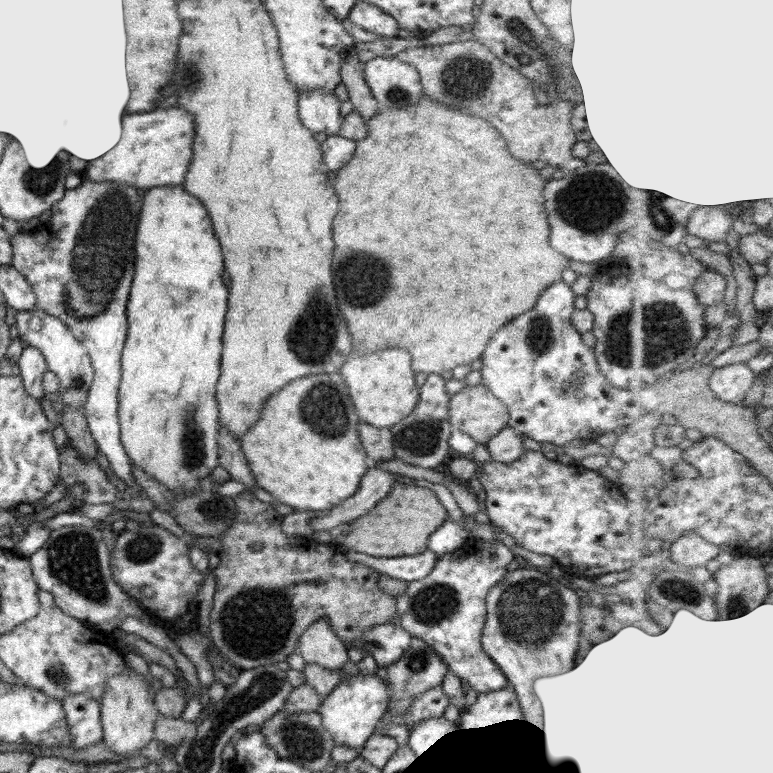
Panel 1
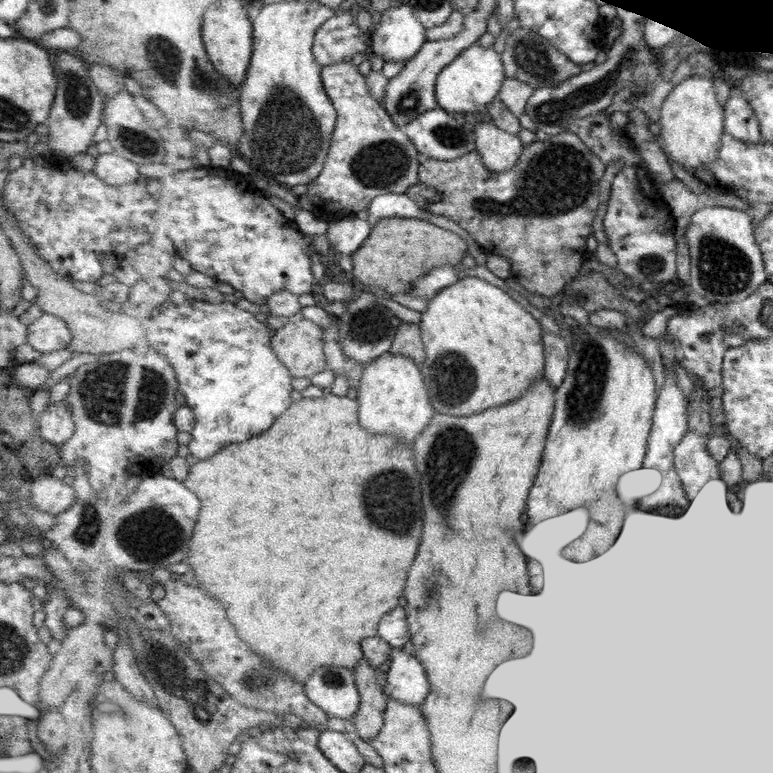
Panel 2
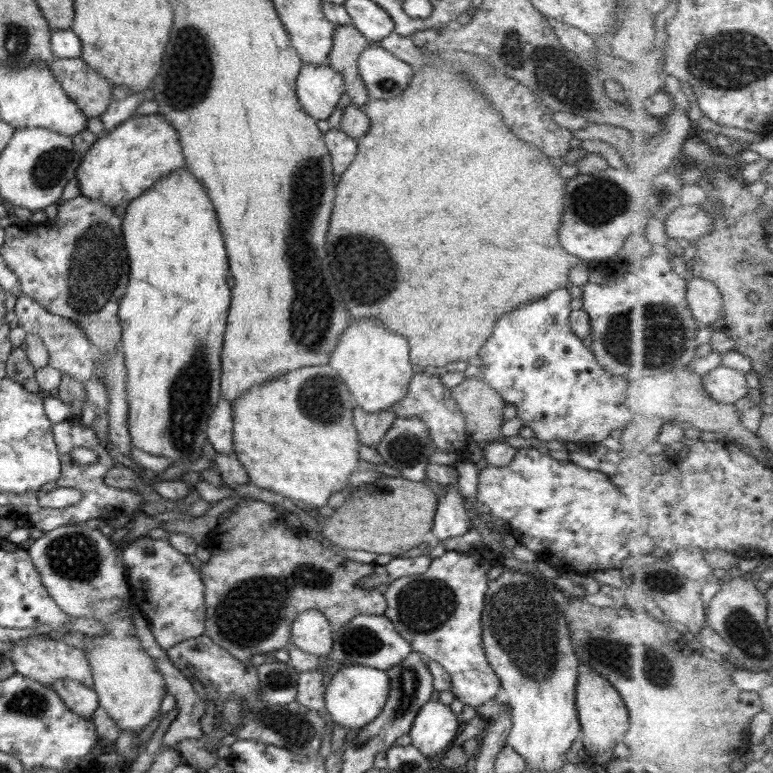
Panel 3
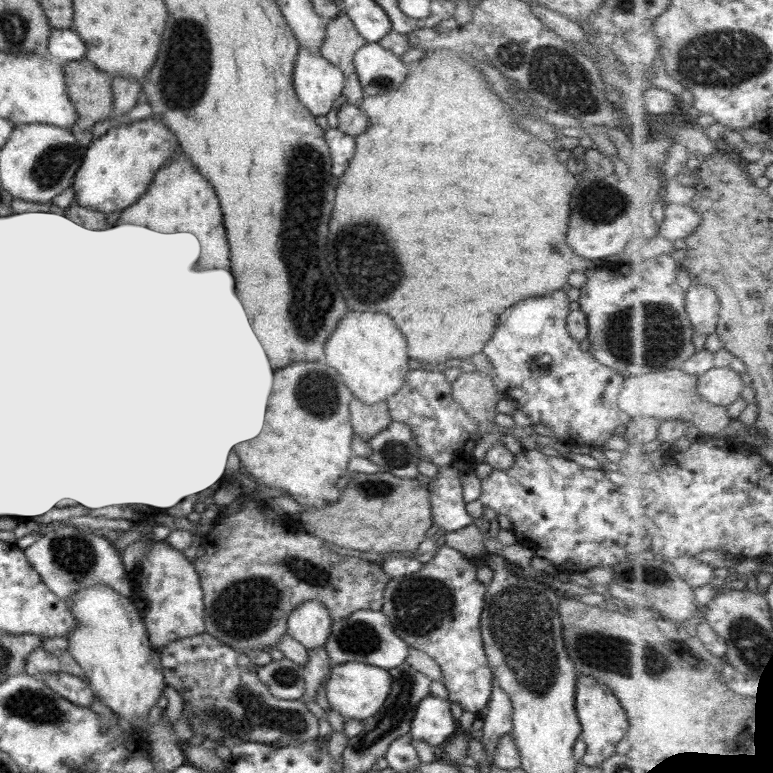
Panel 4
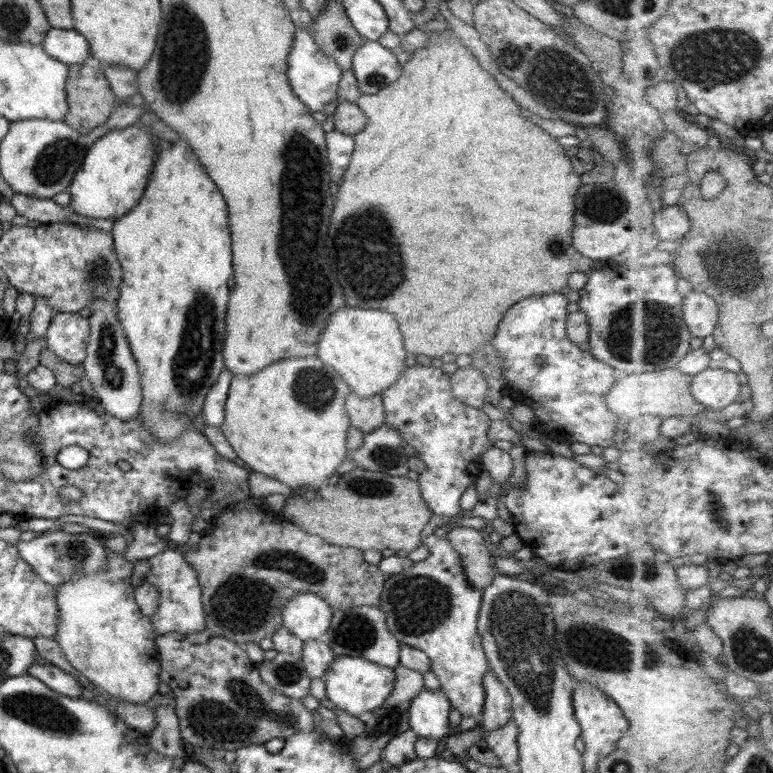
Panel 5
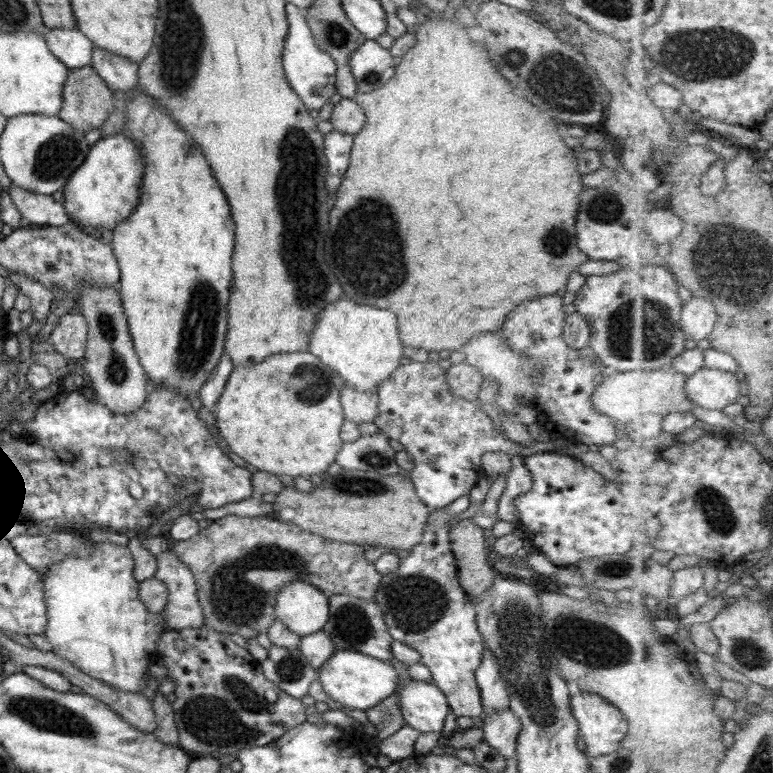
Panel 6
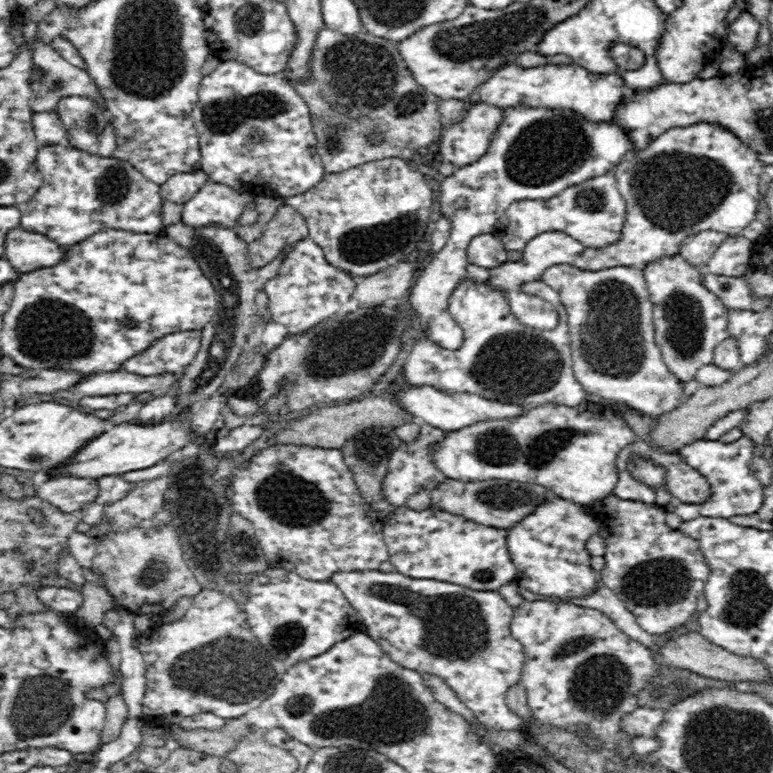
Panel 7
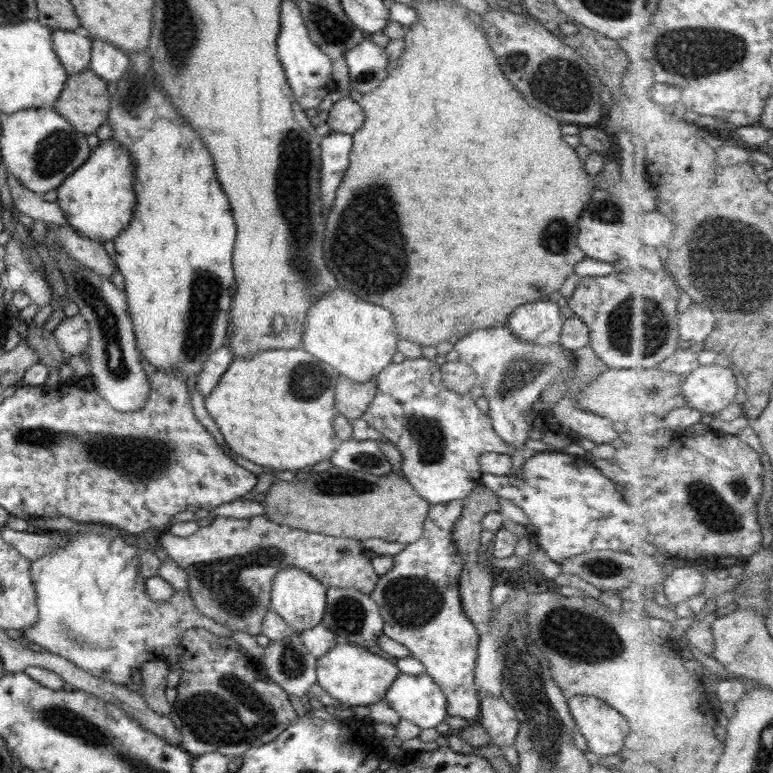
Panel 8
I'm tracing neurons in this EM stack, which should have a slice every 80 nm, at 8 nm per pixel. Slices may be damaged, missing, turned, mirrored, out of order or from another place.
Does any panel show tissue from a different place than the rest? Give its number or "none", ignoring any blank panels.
7

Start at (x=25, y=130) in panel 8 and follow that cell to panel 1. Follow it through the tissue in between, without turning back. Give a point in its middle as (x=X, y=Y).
(x=30, y=178)

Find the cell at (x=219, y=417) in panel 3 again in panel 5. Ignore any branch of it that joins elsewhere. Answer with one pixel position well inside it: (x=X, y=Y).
(x=212, y=411)

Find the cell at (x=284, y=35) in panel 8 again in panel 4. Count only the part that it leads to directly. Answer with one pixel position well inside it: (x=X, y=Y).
(x=317, y=83)

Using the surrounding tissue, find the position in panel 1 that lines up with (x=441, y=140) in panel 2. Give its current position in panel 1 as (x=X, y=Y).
(x=373, y=639)

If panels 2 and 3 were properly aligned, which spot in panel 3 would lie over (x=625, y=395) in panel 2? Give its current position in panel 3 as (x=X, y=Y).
(x=150, y=417)

